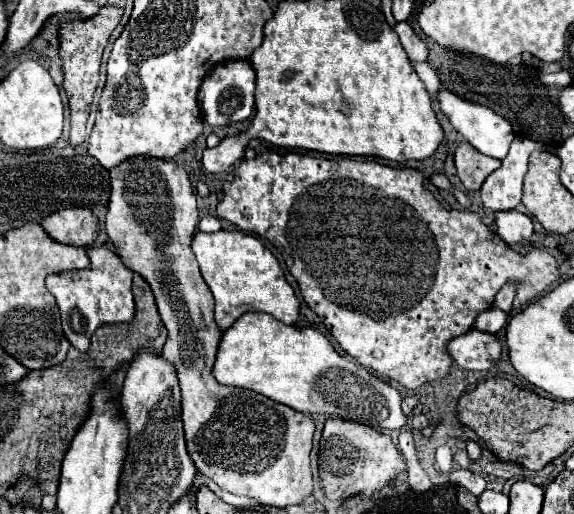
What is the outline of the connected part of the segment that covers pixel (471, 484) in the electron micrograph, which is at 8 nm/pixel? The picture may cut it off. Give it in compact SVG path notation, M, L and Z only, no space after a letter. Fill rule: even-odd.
M457 468L457 470L451 472L451 484L466 488L477 497L485 490L485 486L487 486L487 482L481 476L477 476L477 474L474 474L469 469L463 468Z

